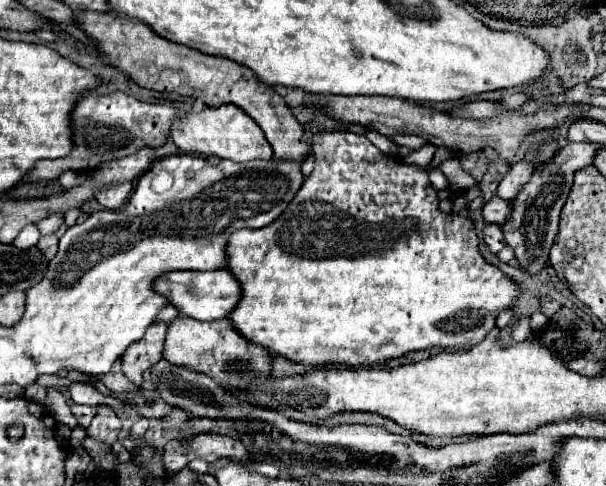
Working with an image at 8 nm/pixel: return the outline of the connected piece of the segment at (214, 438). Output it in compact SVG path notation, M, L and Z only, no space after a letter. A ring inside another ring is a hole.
M201 432L191 436L189 440L175 440L169 444L167 450L163 450L163 464L171 470L183 468L183 464L191 460L205 460L215 462L225 456L233 458L247 458L247 450L239 440L233 440L229 436L213 434L213 432Z

